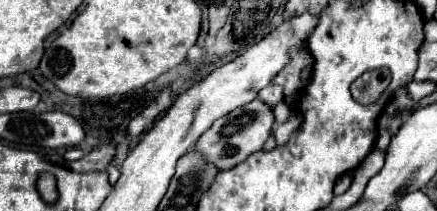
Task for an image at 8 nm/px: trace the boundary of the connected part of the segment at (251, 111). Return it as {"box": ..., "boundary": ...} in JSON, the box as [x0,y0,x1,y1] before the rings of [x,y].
{"box":[195,99,273,171],"boundary":[[[259,99],[231,111],[229,115],[217,119],[211,129],[207,129],[201,139],[195,145],[195,151],[217,171],[227,171],[233,169],[237,163],[245,161],[251,153],[263,149],[263,143],[269,137],[273,125],[273,109],[269,105],[263,105]]]}

